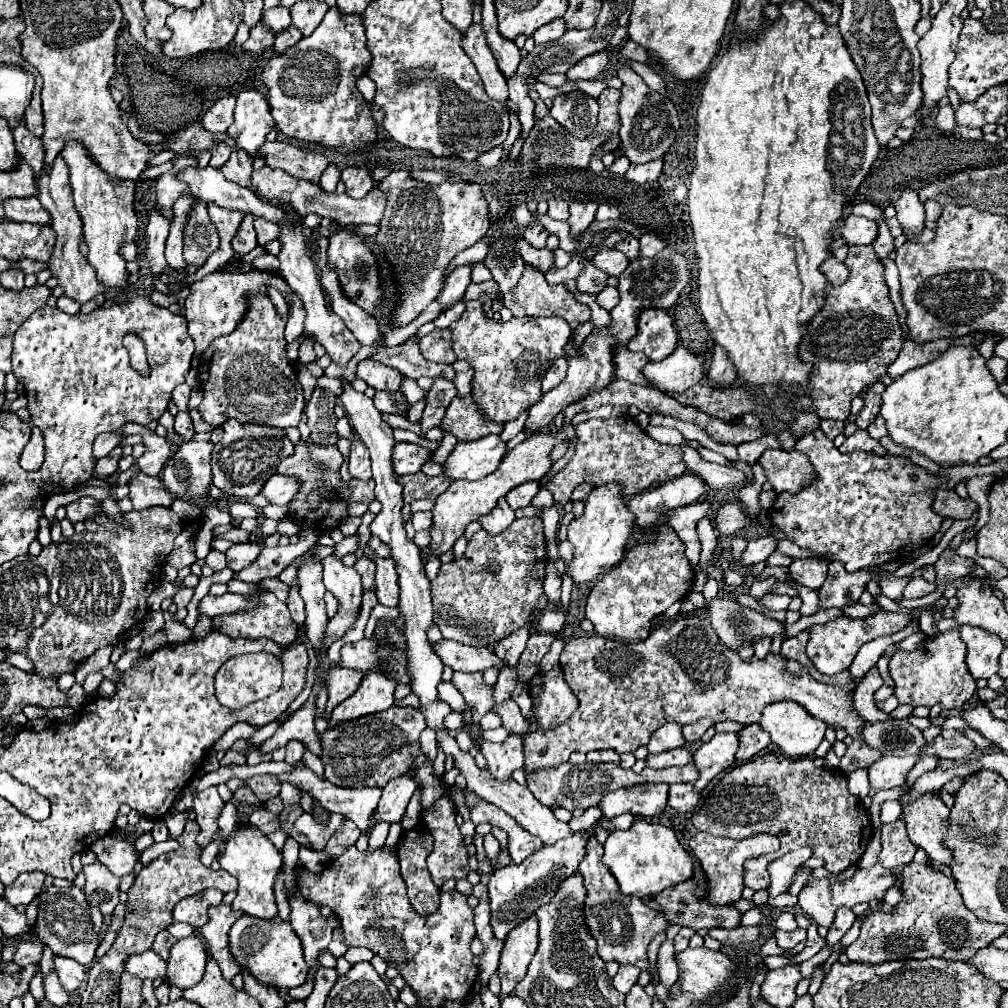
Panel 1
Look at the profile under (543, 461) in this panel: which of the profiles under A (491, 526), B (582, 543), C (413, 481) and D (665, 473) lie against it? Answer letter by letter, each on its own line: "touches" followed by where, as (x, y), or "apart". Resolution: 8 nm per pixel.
A: touches (491, 509)
B: apart
C: touches (444, 490)
D: touches (575, 433)

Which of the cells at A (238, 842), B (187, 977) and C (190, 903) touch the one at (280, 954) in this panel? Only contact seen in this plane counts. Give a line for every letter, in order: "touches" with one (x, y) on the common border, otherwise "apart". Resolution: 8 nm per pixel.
A: touches (260, 917)
B: apart
C: apart

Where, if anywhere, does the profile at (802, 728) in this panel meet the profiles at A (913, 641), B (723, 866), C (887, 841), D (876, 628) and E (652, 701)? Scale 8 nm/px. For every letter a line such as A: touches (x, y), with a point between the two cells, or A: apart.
A: apart
B: apart
C: apart
D: apart
E: touches (796, 703)

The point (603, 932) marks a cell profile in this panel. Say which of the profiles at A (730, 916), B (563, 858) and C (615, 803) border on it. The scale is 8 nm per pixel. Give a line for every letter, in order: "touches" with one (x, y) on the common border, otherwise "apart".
A: touches (666, 918)
B: touches (585, 852)
C: apart

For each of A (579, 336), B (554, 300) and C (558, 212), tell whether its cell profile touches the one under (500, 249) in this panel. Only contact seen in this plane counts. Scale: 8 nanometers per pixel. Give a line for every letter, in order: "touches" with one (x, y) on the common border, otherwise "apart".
A: apart
B: touches (518, 281)
C: apart

